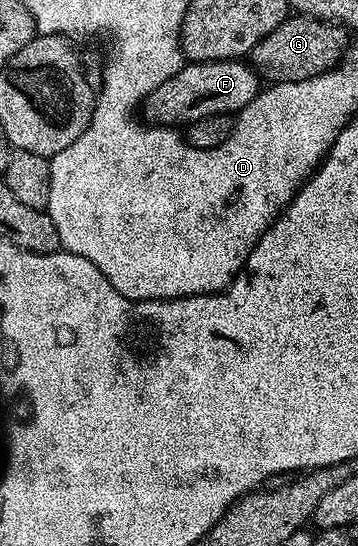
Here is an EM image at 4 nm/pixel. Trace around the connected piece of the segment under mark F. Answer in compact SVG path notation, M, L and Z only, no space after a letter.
M239 58L187 62L177 74L161 82L157 90L148 94L141 112L148 121L159 126L186 126L211 114L231 116L242 111L260 93L259 80L260 73Z

